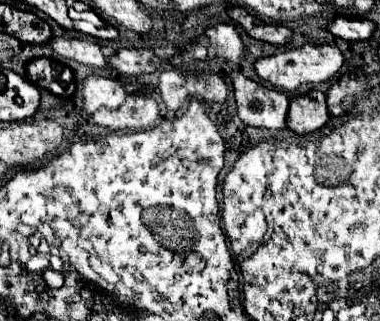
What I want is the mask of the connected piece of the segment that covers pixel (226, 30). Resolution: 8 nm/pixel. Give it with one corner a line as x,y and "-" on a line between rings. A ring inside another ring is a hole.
217,24
213,28
205,30
205,36
209,38
209,46
211,52
217,56
223,56
229,62
239,64
245,56
245,46
235,30
235,26
231,24

